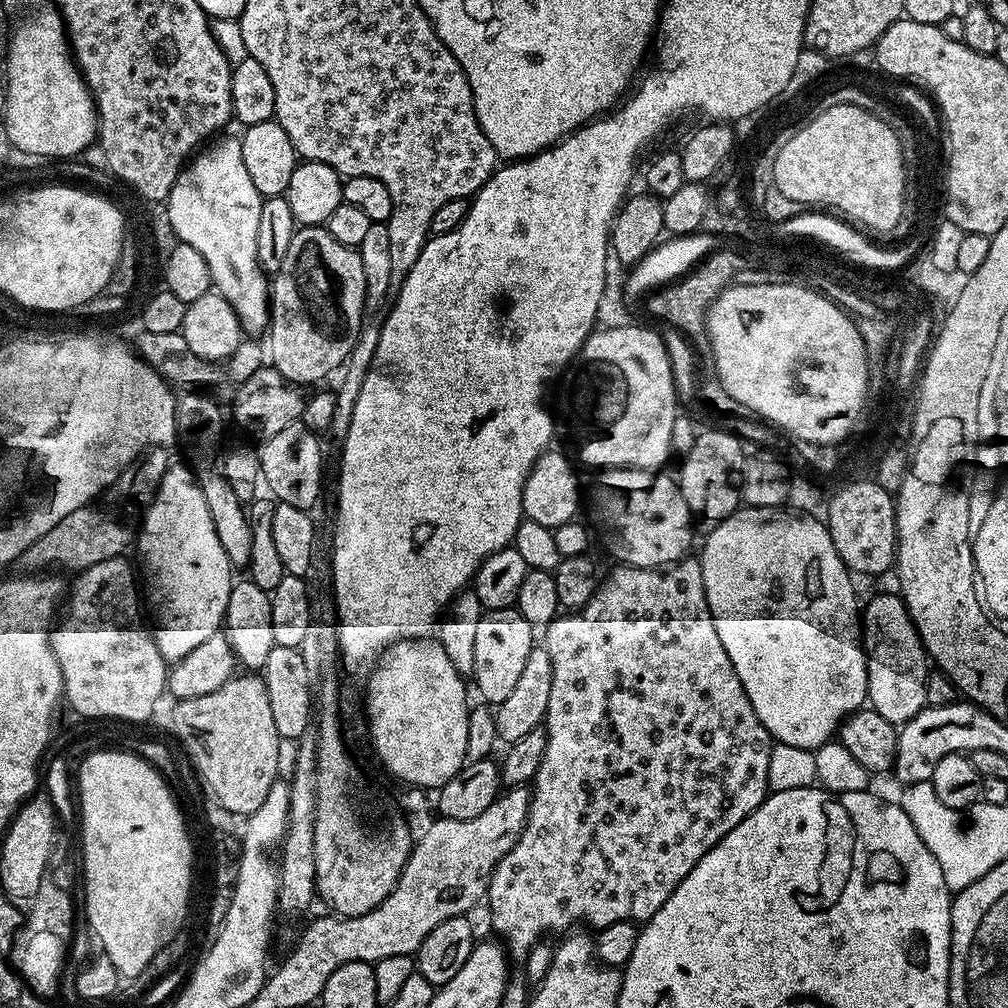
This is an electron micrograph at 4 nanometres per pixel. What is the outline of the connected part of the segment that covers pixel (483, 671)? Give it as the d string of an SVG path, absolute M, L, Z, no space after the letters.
M515 607L485 611L474 637L474 670L471 674L485 705L506 702L506 697L514 691L518 677L526 666L526 658L530 658L530 650L534 647L532 632L533 624L526 622Z

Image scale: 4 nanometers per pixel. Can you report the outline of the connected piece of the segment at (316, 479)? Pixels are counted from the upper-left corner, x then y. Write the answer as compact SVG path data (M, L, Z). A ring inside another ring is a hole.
M302 423L286 426L286 430L274 434L274 438L259 445L260 475L273 497L281 504L289 504L301 510L312 510L321 503L324 480L324 452L320 449L321 437Z

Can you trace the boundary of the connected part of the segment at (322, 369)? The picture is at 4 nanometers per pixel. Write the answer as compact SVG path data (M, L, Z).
M300 226L292 233L286 258L270 280L270 364L289 384L305 386L326 379L352 352L365 319L364 299L368 296L368 272L360 254L355 248L342 246L324 226Z

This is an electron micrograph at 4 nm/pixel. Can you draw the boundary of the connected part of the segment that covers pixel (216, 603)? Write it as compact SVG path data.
M173 463L166 470L152 500L139 517L138 535L134 540L135 547L140 547L140 560L144 563L142 584L143 587L144 584L148 587L146 604L147 607L148 604L152 607L151 623L154 625L156 645L169 665L186 658L186 654L197 649L200 643L206 642L210 634L221 631L234 583L234 569L226 558L226 550L222 550L222 542L218 542L214 518L210 518L210 509L206 507L206 498L202 494L200 483L196 481L196 475L191 468L180 464Z

